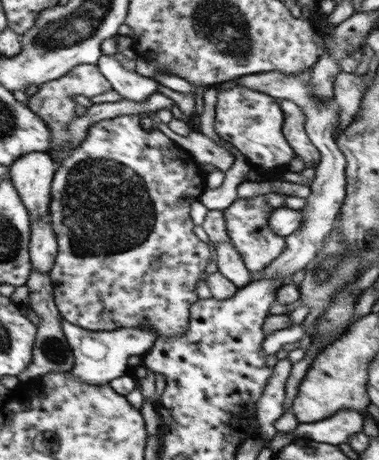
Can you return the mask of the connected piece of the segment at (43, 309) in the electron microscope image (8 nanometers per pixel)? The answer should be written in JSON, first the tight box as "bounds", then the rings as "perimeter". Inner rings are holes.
{"bounds":[18,269,75,381],"perimeter":[[[32,269],[24,285],[29,290],[28,305],[39,316],[40,322],[37,326],[32,363],[18,376],[19,381],[33,380],[37,377],[54,374],[54,372],[70,371],[74,368],[75,361],[72,349],[65,338],[62,326],[60,326],[63,318],[55,305],[51,276],[48,272],[42,273]]]}

